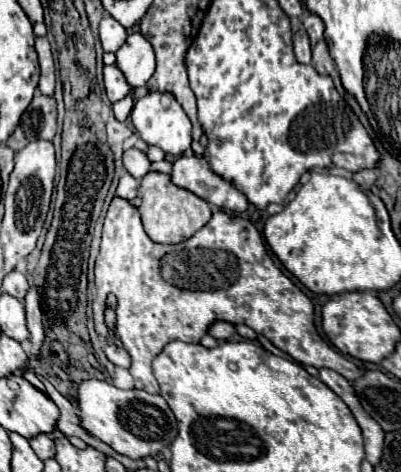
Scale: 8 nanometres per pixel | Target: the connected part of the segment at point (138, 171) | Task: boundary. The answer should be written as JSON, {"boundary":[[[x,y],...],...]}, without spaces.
{"boundary":[[[128,149],[124,151],[124,167],[134,179],[142,179],[150,171],[150,161],[144,151]]]}

